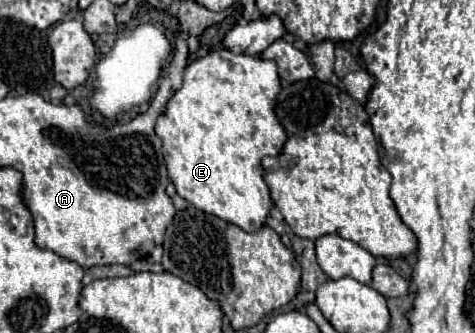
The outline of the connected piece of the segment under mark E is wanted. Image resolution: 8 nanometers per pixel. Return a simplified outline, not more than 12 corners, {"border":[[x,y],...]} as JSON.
{"border":[[221,48],[155,124],[195,208],[257,232],[287,142],[275,62]]}

